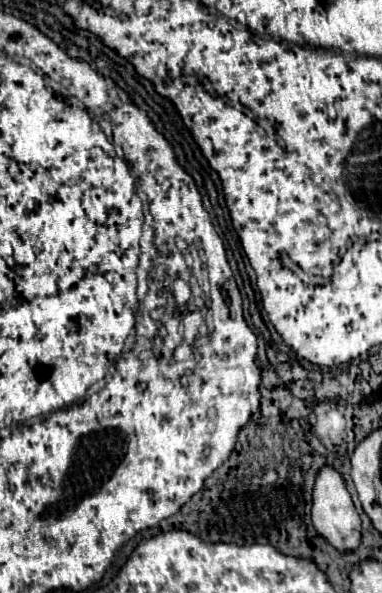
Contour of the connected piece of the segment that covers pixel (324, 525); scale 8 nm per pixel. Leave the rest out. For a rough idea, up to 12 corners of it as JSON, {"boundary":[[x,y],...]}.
{"boundary":[[323,468],[313,488],[315,530],[353,552],[361,520],[343,478]]}

